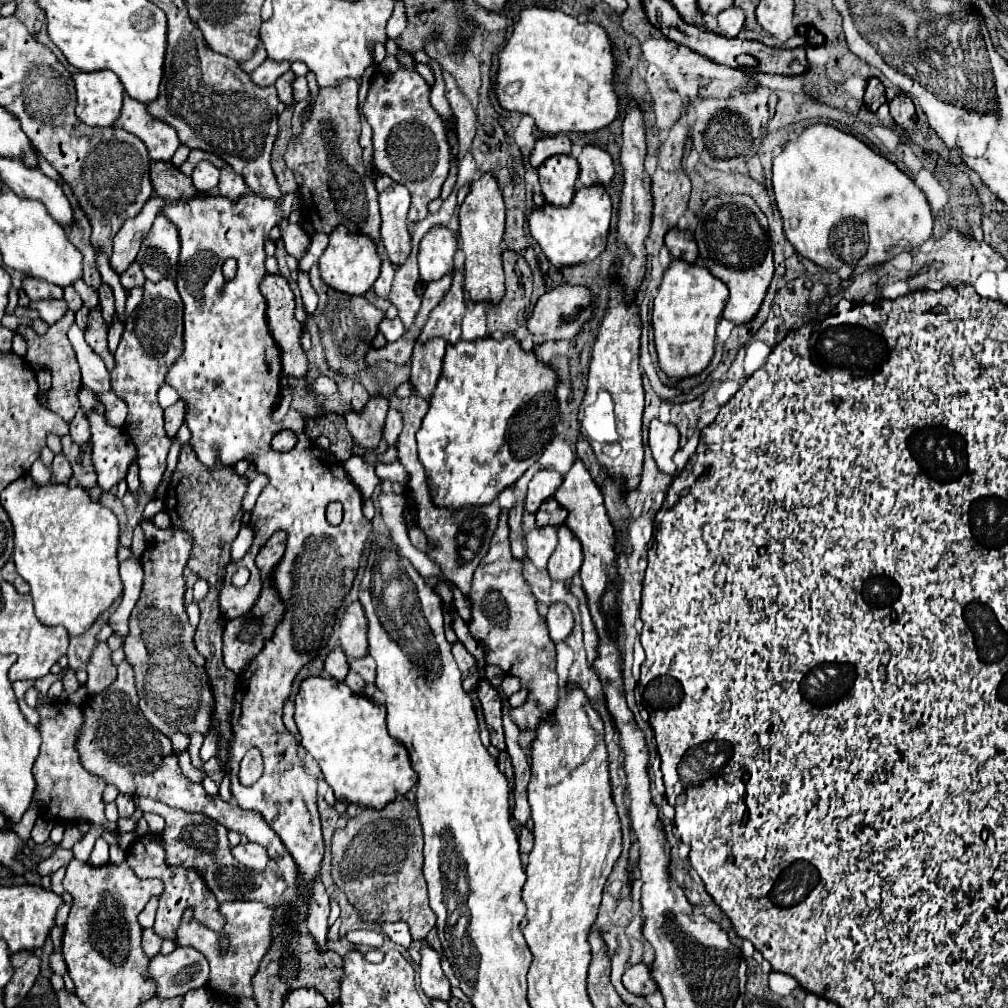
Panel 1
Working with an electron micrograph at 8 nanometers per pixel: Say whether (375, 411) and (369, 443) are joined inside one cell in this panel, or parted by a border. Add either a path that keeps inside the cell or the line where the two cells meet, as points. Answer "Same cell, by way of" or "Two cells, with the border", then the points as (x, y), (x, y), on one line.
Same cell, by way of (375, 427)

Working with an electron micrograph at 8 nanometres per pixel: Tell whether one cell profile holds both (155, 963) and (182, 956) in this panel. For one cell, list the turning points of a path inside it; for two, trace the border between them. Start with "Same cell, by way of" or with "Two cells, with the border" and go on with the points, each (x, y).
Same cell, by way of (170, 965)

